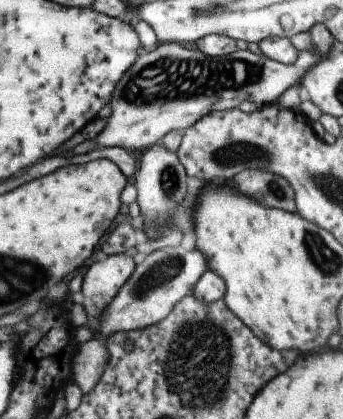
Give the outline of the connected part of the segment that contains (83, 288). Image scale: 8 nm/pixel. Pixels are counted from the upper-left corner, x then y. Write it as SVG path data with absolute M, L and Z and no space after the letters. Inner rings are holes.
M125 254L108 255L103 261L93 262L82 277L78 300L85 309L90 329L75 329L75 341L84 342L92 338L90 331L98 331L98 315L113 299L117 290L133 273L134 263Z

